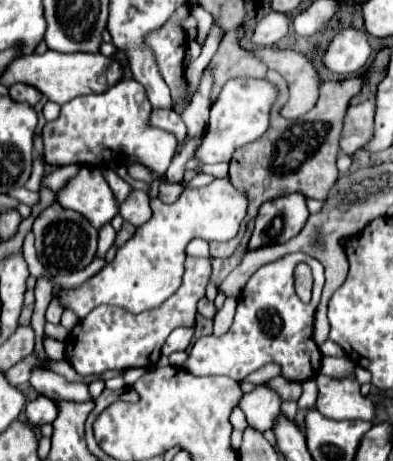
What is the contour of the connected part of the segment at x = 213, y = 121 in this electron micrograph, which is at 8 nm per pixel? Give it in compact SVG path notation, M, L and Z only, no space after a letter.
M238 77L226 81L216 103L210 109L208 129L204 133L204 141L196 151L196 159L202 163L230 163L232 153L242 145L248 145L262 137L270 127L270 109L278 99L278 87L268 79L254 77Z

